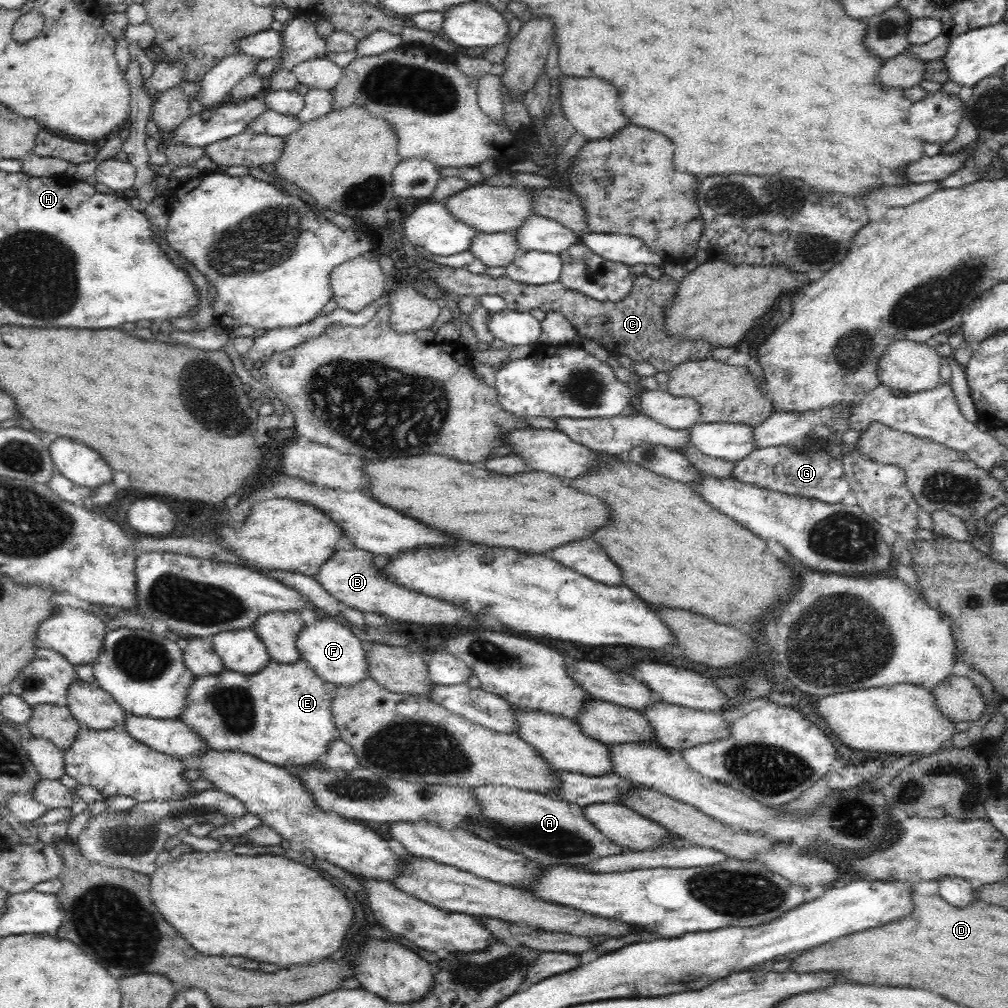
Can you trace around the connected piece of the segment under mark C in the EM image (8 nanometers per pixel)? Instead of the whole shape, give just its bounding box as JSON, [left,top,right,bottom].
[426,265,710,374]

